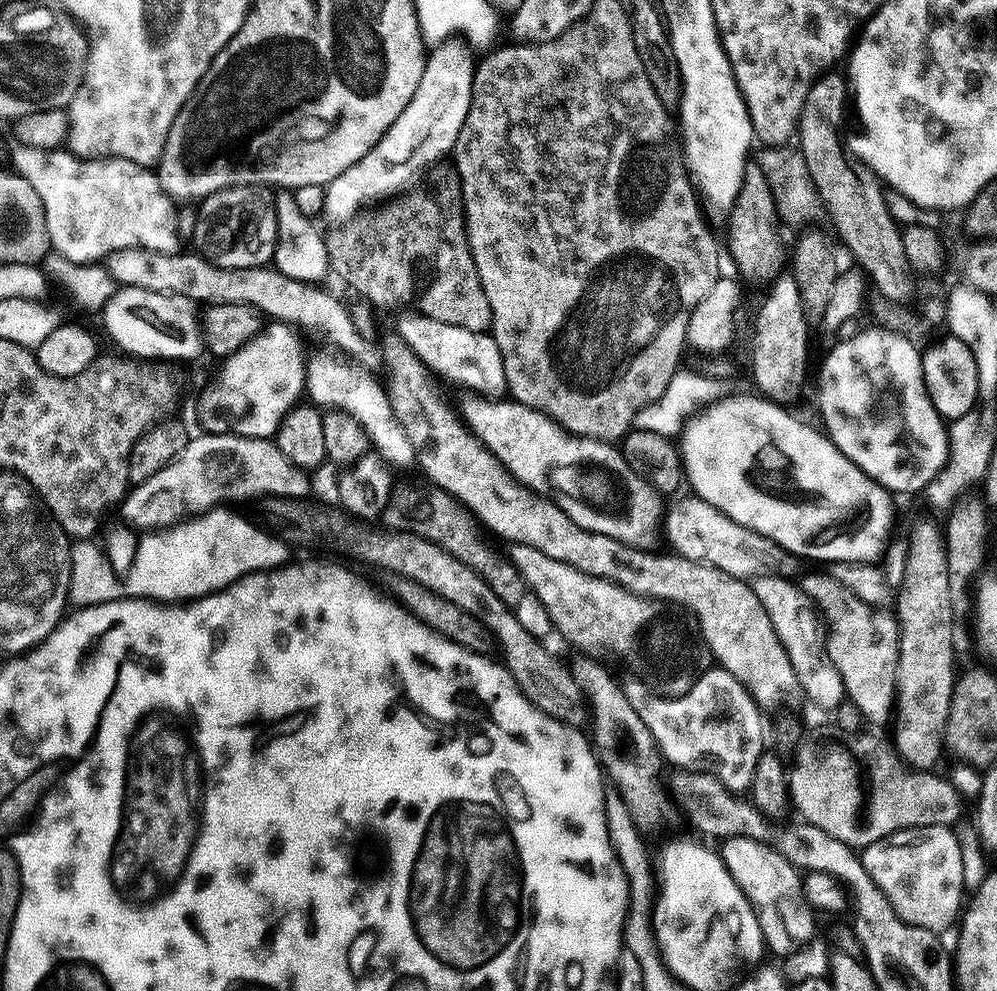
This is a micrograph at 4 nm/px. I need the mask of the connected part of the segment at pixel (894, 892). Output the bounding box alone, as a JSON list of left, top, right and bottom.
[862,825,966,934]

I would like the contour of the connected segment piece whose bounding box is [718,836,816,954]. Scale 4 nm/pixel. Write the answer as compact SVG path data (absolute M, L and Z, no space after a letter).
M731 836L720 844L718 855L727 866L729 874L736 879L736 885L744 891L744 897L751 901L753 908L756 909L760 917L760 929L764 931L767 951L788 954L813 939L812 930L816 924L812 921L813 909L804 900L801 873L790 860L786 859L773 845L772 848L770 845L771 843L768 842L751 840L750 837Z

